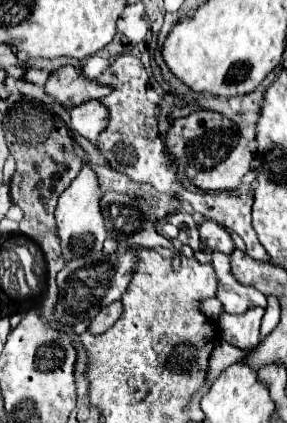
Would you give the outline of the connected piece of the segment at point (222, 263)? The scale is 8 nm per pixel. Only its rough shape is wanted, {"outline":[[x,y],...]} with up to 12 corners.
{"outline":[[214,255],[222,313],[266,307],[266,297],[240,285],[230,257]]}

